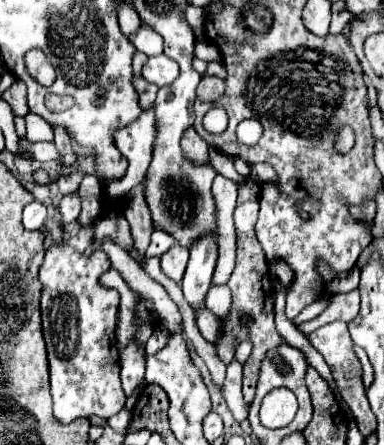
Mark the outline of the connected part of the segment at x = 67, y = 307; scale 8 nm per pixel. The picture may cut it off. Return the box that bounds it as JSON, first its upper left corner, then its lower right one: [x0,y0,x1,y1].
[40,240,126,424]

